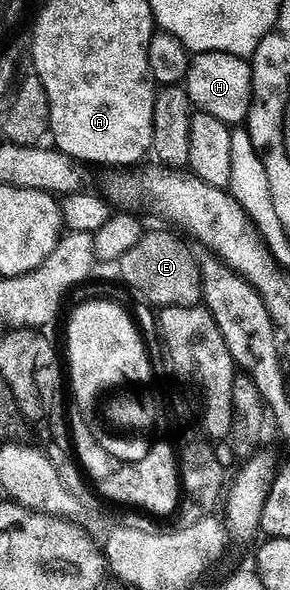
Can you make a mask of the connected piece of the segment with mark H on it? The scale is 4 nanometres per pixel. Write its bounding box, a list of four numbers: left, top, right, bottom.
[184,50,252,124]

